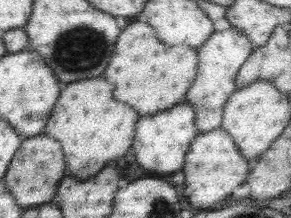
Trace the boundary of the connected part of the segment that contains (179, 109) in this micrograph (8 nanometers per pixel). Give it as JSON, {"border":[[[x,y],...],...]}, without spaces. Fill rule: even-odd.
{"border":[[[181,102],[157,115],[141,117],[135,127],[135,141],[133,141],[133,151],[135,151],[137,163],[145,171],[157,171],[157,173],[163,173],[165,177],[182,171],[188,149],[199,134],[195,109],[189,103]]]}

